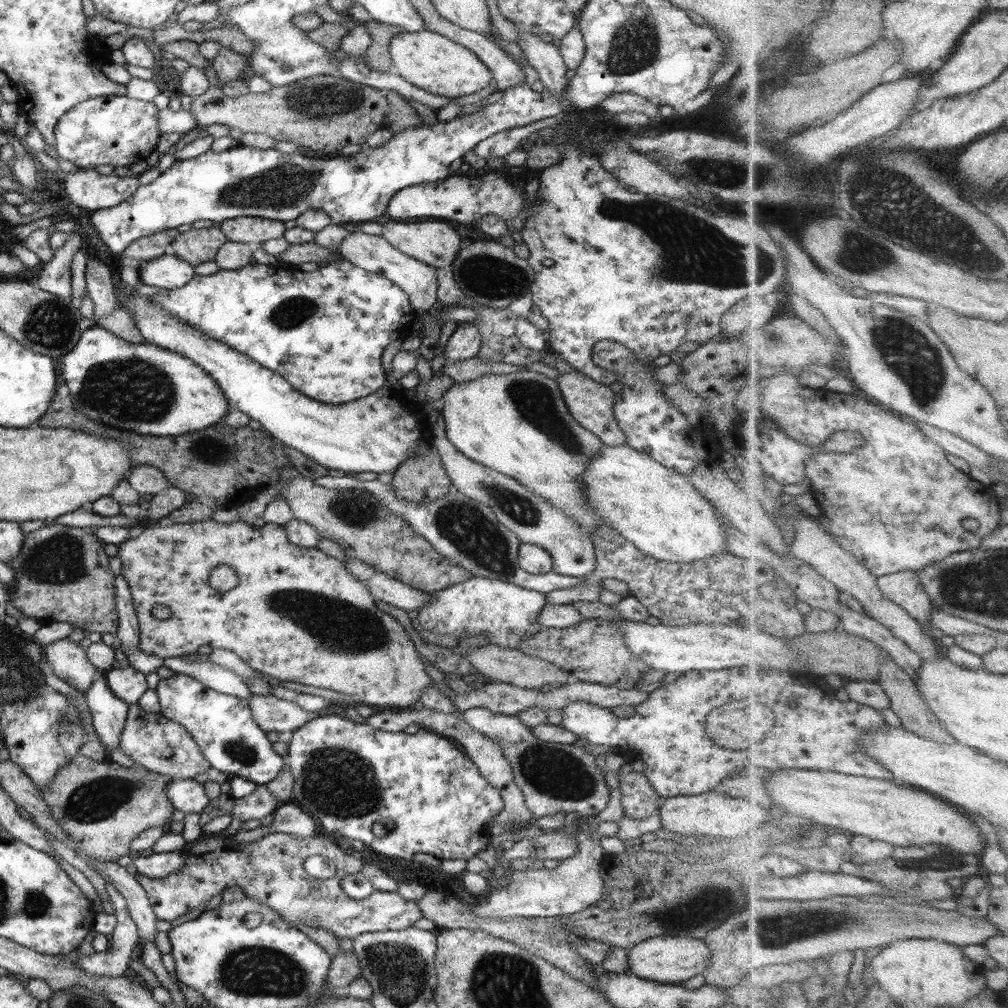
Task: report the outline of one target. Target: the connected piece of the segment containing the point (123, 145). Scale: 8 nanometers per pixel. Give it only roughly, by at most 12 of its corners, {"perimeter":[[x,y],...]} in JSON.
{"perimeter":[[85,100],[54,127],[80,169],[146,160],[161,136],[153,102]]}

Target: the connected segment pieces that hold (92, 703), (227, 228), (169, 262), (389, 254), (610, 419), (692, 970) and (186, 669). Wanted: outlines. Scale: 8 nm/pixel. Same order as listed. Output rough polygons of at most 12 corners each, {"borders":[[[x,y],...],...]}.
{"borders":[[[106,679],[84,692],[105,748],[121,748],[129,704]],[[243,216],[220,222],[228,241],[257,245],[284,236],[282,221]],[[174,254],[143,261],[140,283],[172,290],[196,275]],[[351,232],[338,254],[385,276],[418,313],[435,311],[434,267],[382,235]],[[578,371],[559,374],[572,418],[611,447],[626,445],[617,395]],[[650,938],[627,952],[631,974],[681,985],[710,966],[704,939]],[[164,659],[175,673],[193,676],[216,692],[247,701],[248,683],[212,661]]]}

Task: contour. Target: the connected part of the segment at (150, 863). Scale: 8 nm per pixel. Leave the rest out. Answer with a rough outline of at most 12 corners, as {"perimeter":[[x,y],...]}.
{"perimeter":[[181,851],[133,859],[137,871],[162,878],[184,866]]}

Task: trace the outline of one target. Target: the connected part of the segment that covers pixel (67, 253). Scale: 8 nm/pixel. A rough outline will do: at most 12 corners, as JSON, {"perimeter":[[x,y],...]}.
{"perimeter":[[75,229],[39,266],[38,288],[71,300],[71,264],[81,248]]}

